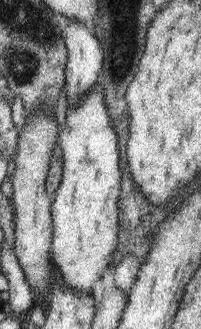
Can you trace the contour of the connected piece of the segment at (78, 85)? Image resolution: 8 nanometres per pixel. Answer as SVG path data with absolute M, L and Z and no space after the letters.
M68 17L68 24L62 29L62 40L64 40L67 48L67 63L65 68L65 89L67 97L67 110L66 110L66 123L64 128L57 133L57 145L59 148L60 158L63 161L63 174L62 183L59 188L56 189L55 194L52 196L53 201L51 205L51 218L53 221L53 237L51 244L51 260L53 266L57 270L57 274L60 274L61 278L76 291L84 291L88 295L92 295L93 285L100 277L102 277L109 266L114 266L114 260L112 255L116 251L116 245L118 244L118 233L119 233L119 217L118 217L118 201L121 193L121 177L124 172L122 168L121 160L123 158L123 143L118 140L118 135L114 131L114 125L112 125L112 117L108 115L108 107L104 103L104 87L98 83L100 78L100 71L102 68L102 46L100 46L100 40L94 36L92 30L86 29L86 25L78 23L76 19Z

